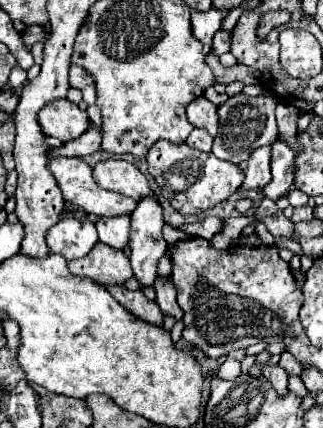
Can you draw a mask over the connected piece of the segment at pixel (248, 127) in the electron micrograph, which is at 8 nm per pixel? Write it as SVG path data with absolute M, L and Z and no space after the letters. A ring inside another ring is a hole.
M237 93L235 97L229 97L229 101L219 105L221 129L213 141L213 155L217 159L239 165L249 157L249 153L253 153L253 149L259 149L261 145L273 145L279 137L275 123L275 105L277 97L273 93L263 93L259 97Z

